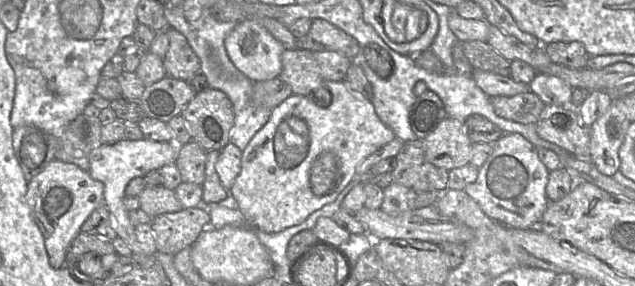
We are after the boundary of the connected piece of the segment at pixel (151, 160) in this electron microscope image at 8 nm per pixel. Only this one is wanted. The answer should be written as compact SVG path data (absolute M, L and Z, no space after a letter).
M143 138L140 140L122 139L113 144L100 144L90 152L88 173L94 180L103 183L103 205L109 211L111 227L125 241L132 253L146 254L142 244L137 240L135 226L131 224L128 211L123 204L125 187L135 177L143 177L149 171L175 163L177 157L178 145L175 142L157 142Z

